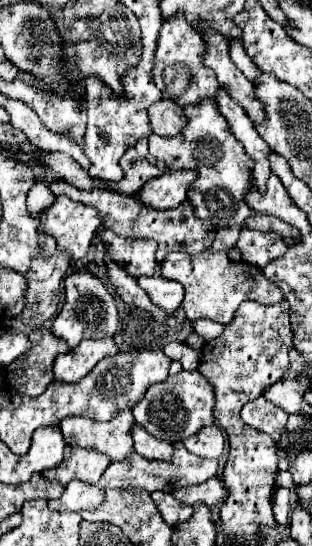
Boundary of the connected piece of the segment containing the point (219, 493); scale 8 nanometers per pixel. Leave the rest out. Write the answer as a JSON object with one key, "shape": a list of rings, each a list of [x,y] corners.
{"shape":[[[212,478],[192,488],[178,488],[176,492],[172,492],[172,496],[176,496],[176,500],[180,500],[182,504],[194,506],[196,502],[202,502],[206,506],[212,506],[226,500],[226,488],[218,478]]]}

